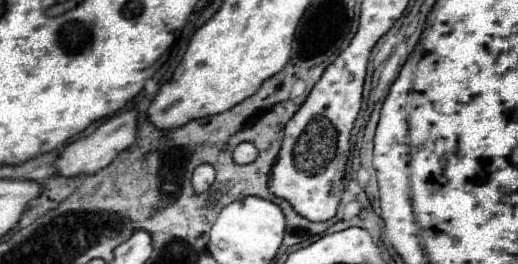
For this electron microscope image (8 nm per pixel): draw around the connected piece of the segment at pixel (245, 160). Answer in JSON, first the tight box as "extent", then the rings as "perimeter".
{"extent":[234,142,258,164],"perimeter":[[[244,142],[244,144],[236,146],[236,150],[234,150],[234,162],[236,164],[250,164],[256,160],[256,156],[258,156],[258,150],[250,142]]]}

